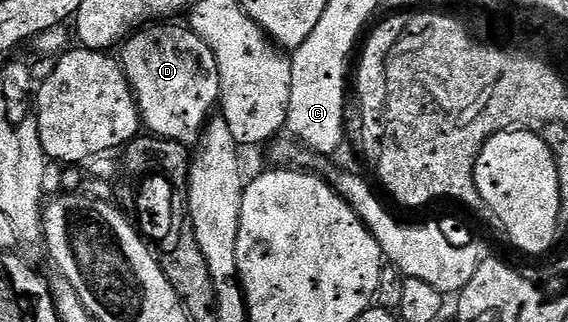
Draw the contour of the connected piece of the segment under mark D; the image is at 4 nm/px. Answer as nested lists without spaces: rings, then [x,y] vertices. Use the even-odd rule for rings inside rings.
[[[155,22],[133,32],[118,52],[120,66],[124,70],[124,77],[132,88],[132,96],[140,111],[140,123],[156,136],[161,136],[164,142],[195,145],[201,131],[213,115],[214,109],[220,103],[218,62],[214,54],[192,29],[178,22]]]

